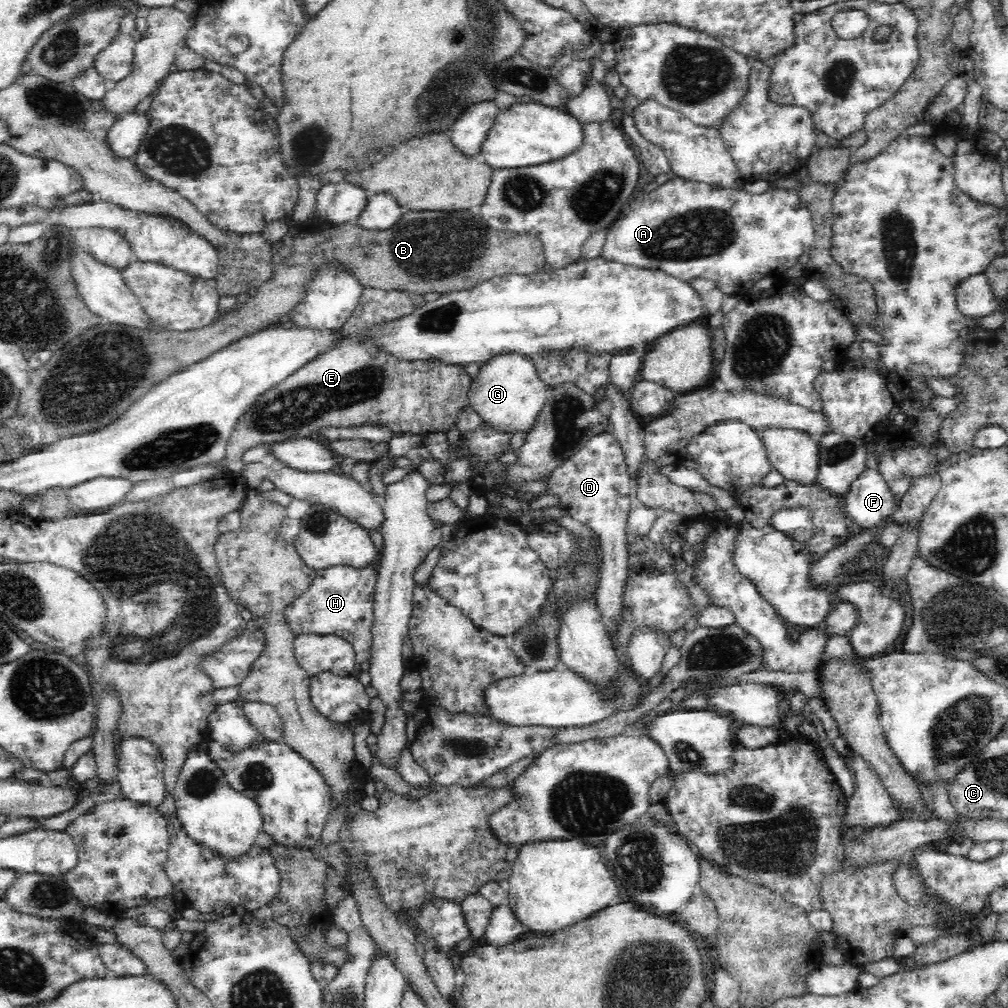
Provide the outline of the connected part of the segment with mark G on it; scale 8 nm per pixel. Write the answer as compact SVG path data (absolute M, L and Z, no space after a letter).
M502 351L480 363L469 387L468 402L478 409L480 418L490 421L495 427L513 429L514 432L532 429L550 389L538 376L532 357L518 351Z

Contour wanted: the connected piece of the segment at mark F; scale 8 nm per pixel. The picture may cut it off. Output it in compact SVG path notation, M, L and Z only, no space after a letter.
M867 468L844 495L842 510L863 529L874 529L893 520L901 498L879 469Z

